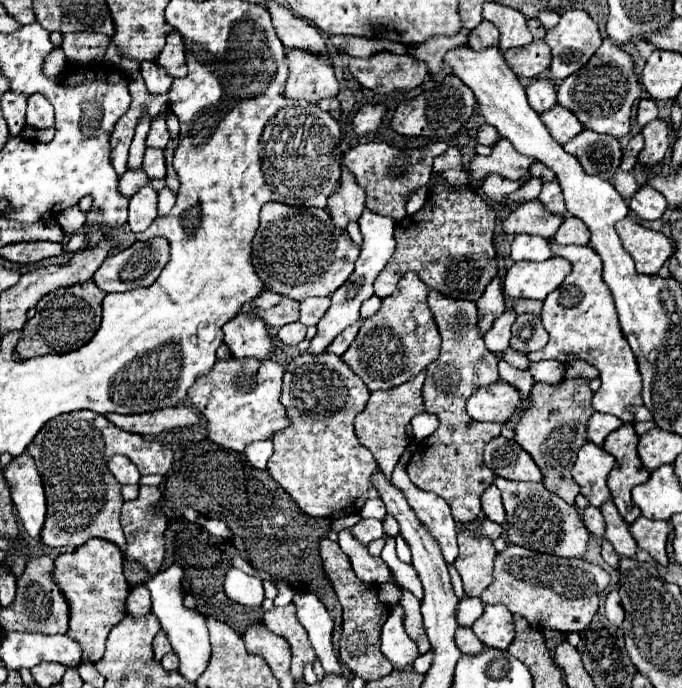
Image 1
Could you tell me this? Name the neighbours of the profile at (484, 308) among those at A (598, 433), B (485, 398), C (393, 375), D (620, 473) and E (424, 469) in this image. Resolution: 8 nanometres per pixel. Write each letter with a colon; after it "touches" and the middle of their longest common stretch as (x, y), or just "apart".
A: apart
B: apart
C: apart
D: apart
E: touches (476, 320)

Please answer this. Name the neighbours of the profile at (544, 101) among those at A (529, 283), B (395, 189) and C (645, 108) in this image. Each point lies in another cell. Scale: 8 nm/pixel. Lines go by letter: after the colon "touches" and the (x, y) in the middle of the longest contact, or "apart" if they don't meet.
A: apart
B: apart
C: apart

